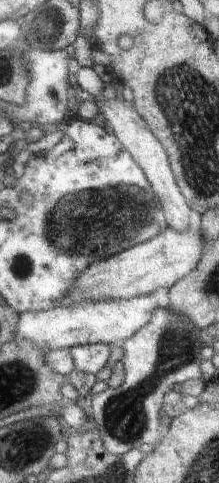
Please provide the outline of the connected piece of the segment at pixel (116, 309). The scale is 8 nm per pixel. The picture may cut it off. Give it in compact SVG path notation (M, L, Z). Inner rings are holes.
M150 294L132 300L119 299L96 303L84 301L74 307L60 306L48 310L29 311L21 314L16 341L28 339L50 350L74 349L81 345L99 343L121 345L146 327L156 307L158 307L156 298Z

